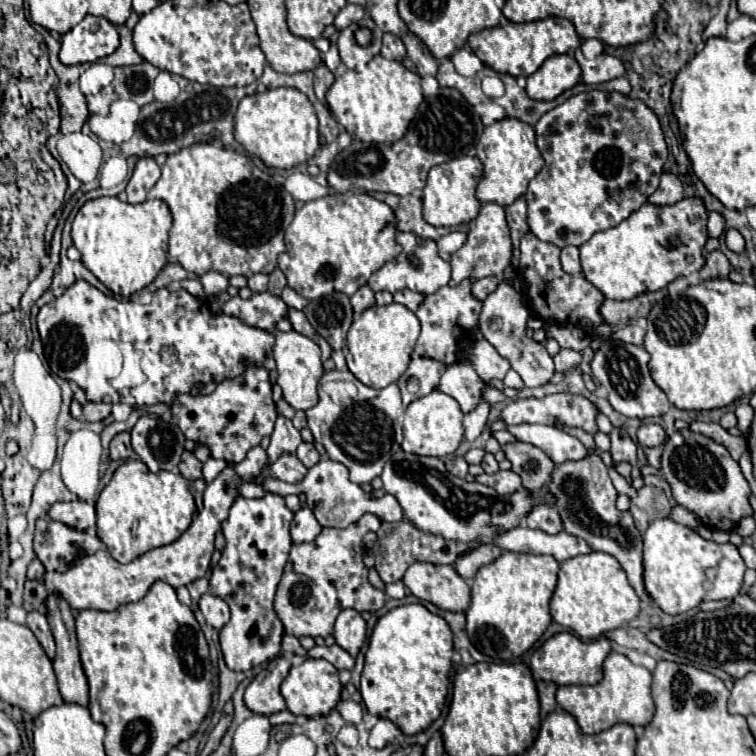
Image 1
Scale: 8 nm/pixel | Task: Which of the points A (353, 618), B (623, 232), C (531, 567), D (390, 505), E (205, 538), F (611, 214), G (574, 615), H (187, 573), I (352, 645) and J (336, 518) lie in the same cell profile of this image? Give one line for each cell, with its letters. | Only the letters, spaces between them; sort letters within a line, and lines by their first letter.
A I
B
C
D J
E H
F
G

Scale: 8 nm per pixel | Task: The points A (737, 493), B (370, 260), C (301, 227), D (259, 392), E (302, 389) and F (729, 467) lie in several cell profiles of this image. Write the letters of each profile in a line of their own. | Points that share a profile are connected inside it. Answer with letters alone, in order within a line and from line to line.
A F
B C
D
E

